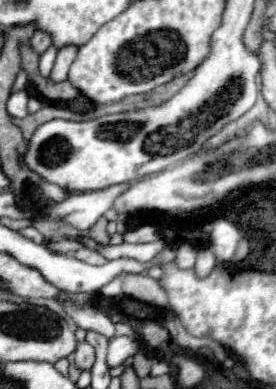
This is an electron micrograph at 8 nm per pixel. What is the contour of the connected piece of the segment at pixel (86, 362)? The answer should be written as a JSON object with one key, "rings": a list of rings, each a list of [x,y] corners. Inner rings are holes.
{"rings":[[[86,341],[78,343],[78,347],[74,351],[74,363],[80,371],[90,371],[94,365],[94,347],[88,345]]]}

